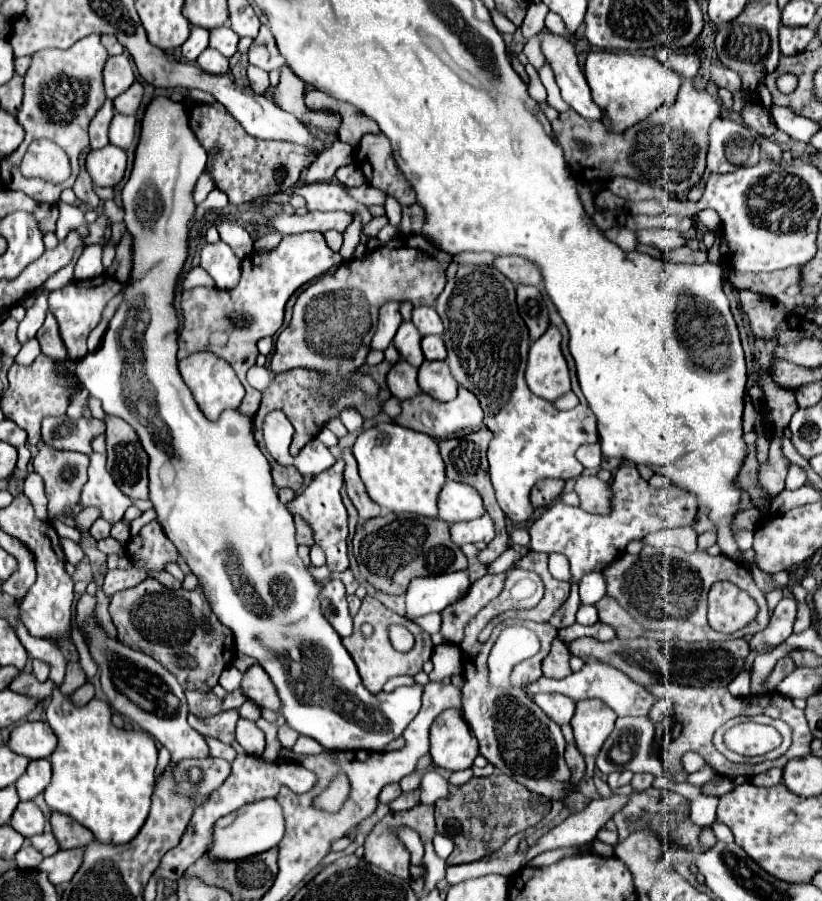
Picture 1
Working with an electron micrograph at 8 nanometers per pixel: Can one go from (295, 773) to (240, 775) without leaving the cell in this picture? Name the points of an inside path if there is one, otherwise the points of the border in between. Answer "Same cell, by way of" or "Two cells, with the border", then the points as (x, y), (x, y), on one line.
Same cell, by way of (267, 782)

